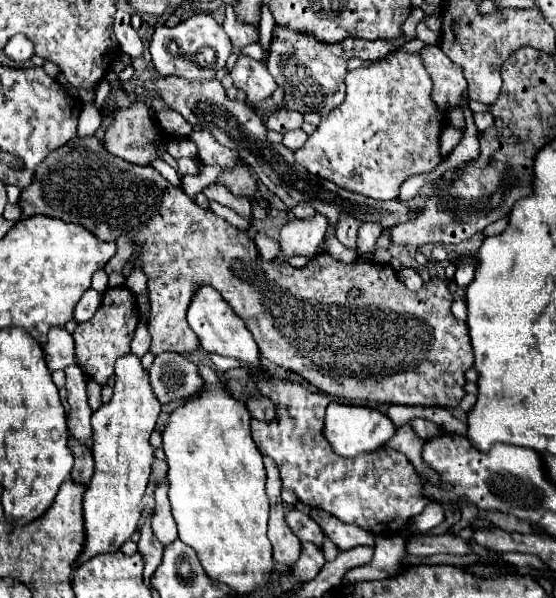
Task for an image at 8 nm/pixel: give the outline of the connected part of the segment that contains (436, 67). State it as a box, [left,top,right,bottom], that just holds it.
[420,47,468,111]

